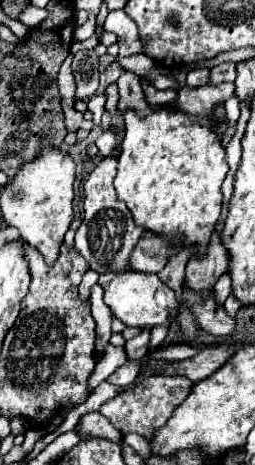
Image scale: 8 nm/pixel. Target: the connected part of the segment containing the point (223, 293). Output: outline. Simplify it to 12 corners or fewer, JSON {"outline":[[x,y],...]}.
{"outline":[[225,272],[214,286],[215,299],[222,306],[231,293],[231,278]]}

